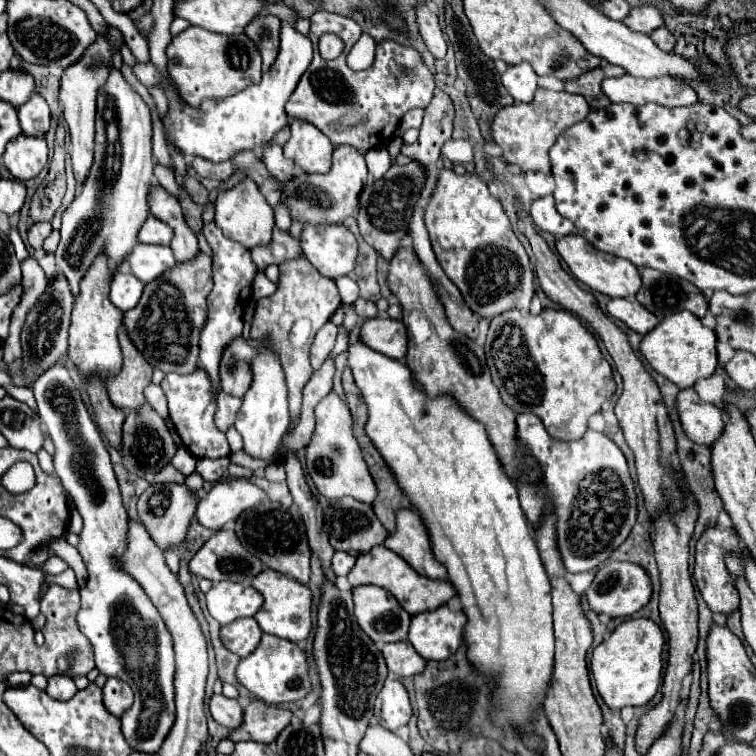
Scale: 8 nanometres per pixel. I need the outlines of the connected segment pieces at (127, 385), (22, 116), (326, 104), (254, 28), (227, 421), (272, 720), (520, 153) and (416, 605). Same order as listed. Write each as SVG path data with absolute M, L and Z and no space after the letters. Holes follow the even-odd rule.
M121 328L121 332L119 332L119 342L121 342L121 350L123 350L123 368L121 368L119 376L115 376L115 380L107 380L107 392L109 392L111 402L113 402L117 408L121 408L121 410L137 410L137 408L141 408L141 406L145 404L145 394L143 394L143 390L151 384L151 372L153 372L153 368L151 368L151 364L147 364L147 360L143 360L143 356L139 356L137 348L133 348L133 344L131 344L131 340L127 340L127 334L123 332L123 328Z
M33 94L17 112L25 136L45 136L49 130L49 106L39 94Z
M319 10L311 16L309 38L313 42L315 56L287 102L287 114L317 126L333 146L353 146L365 156L371 148L387 144L393 138L407 110L425 108L431 102L435 82L421 54L413 46L399 44L391 38L385 38L377 44L377 56L369 70L349 70L345 58L353 44L359 40L359 34L361 26L353 18L327 10ZM325 32L333 32L345 42L343 54L331 62L323 60L317 50L317 40Z
M259 16L255 24L247 26L245 32L251 40L255 40L261 56L263 56L263 72L271 68L279 52L279 18L277 16Z
M219 392L219 394L217 394L215 424L217 424L217 428L219 428L221 432L227 432L227 430L233 426L239 406L241 406L241 400L239 400L239 398L231 398L231 396L225 394L225 392Z
M253 700L245 706L245 716L243 716L243 726L229 732L229 738L233 742L239 740L255 740L261 744L271 744L279 736L283 728L289 726L291 722L291 710L279 708L265 704L261 700Z
M537 88L533 102L529 104L513 104L505 106L499 116L493 120L493 140L503 148L503 156L509 164L517 164L525 170L541 170L545 174L551 172L549 164L549 148L557 142L557 138L573 124L585 120L591 112L587 100L579 94L569 92L553 92L545 88Z
M383 544L371 548L371 552L365 552L363 556L357 556L357 564L349 572L347 578L349 578L349 584L353 588L365 586L365 584L375 584L375 586L381 586L381 588L389 590L397 598L397 602L411 616L415 616L415 614L419 614L423 610L435 610L435 608L443 606L449 598L455 596L455 588L449 582L441 582L441 580L437 582L437 580L419 576L399 554L395 554L393 550L385 548Z

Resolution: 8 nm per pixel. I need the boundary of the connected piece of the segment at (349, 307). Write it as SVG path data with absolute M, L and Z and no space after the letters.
M342 304L342 308L344 309L345 313L342 324L345 326L345 328L347 328L347 330L349 330L349 332L352 332L358 321L358 316L352 304Z

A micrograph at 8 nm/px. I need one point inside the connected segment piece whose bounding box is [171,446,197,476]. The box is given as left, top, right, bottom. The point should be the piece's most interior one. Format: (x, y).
(183, 461)

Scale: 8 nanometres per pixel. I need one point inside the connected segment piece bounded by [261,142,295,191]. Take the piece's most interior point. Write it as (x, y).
(272, 156)

